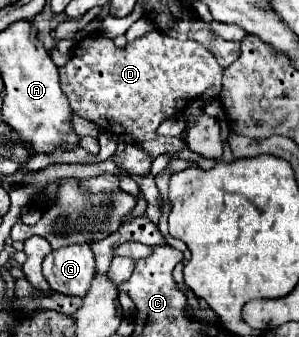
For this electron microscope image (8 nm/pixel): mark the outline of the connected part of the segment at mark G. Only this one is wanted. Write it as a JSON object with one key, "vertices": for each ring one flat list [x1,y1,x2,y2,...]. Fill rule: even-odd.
{"vertices":[[88,243,66,245,46,255,42,273,52,291,84,297,94,277,94,255]]}

